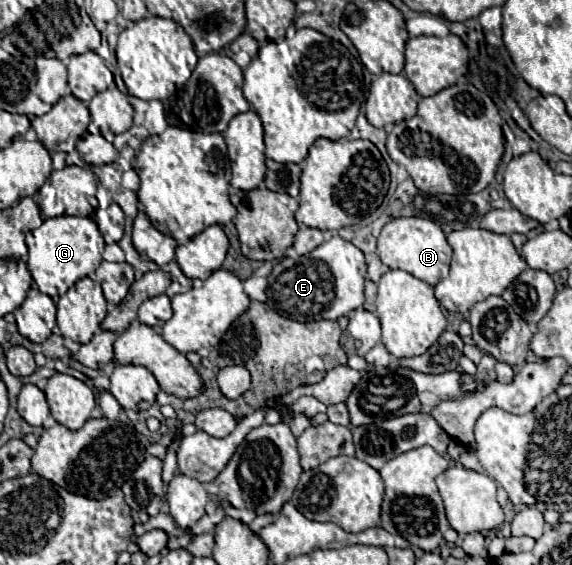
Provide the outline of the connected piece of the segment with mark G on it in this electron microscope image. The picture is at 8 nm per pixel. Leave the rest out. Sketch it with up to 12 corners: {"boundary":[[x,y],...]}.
{"boundary":[[57,216],[25,235],[27,268],[57,300],[101,264],[91,218]]}

